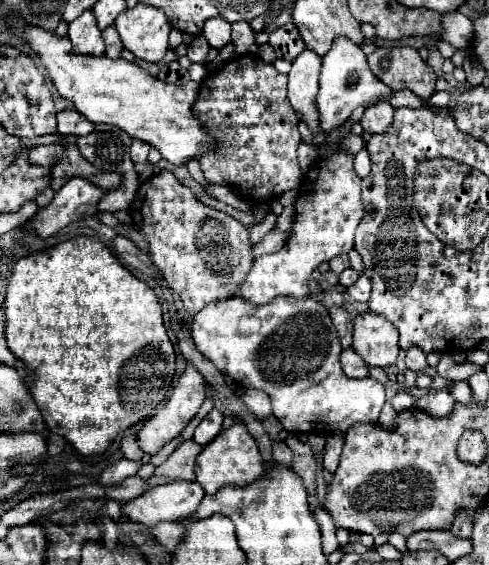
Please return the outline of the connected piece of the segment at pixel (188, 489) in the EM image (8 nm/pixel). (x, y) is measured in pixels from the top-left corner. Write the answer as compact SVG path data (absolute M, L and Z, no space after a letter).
M172 481L168 485L148 489L142 495L126 501L122 505L122 513L132 523L142 523L146 527L154 527L162 521L176 523L190 517L200 505L202 497L204 491L198 483Z

